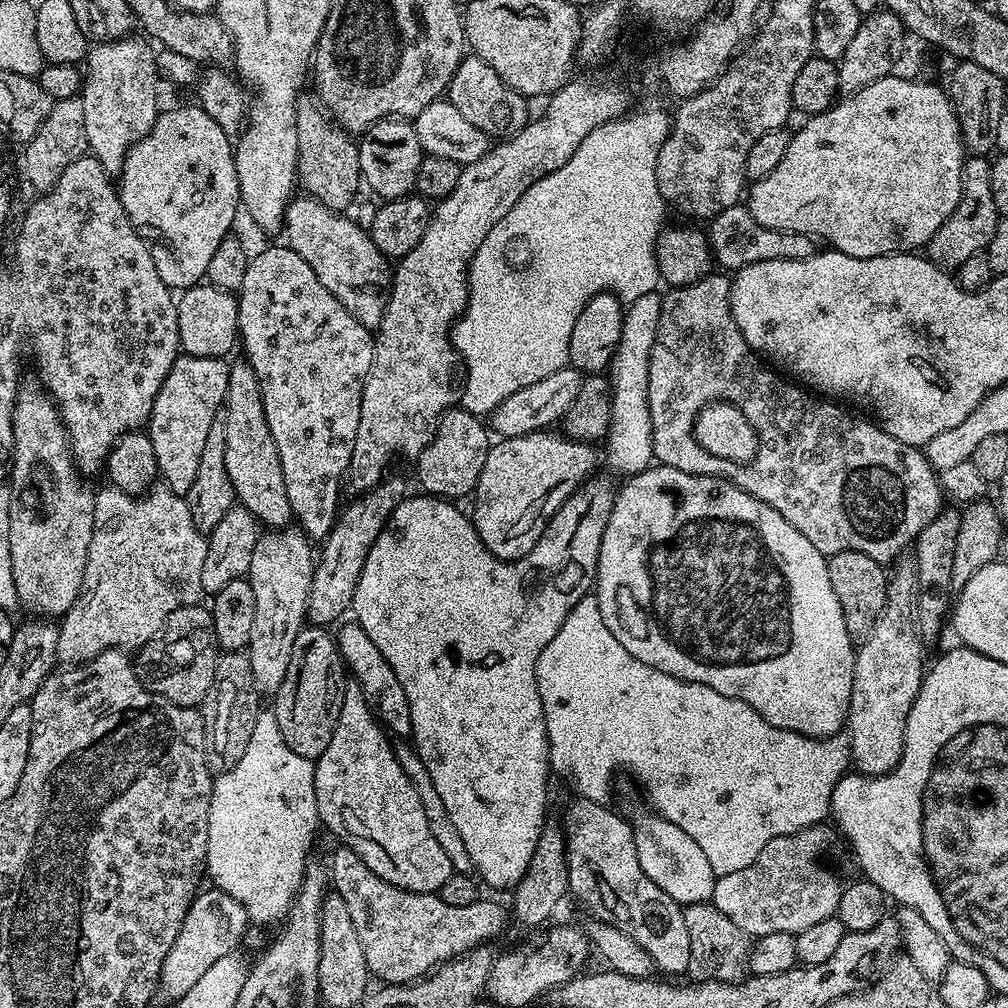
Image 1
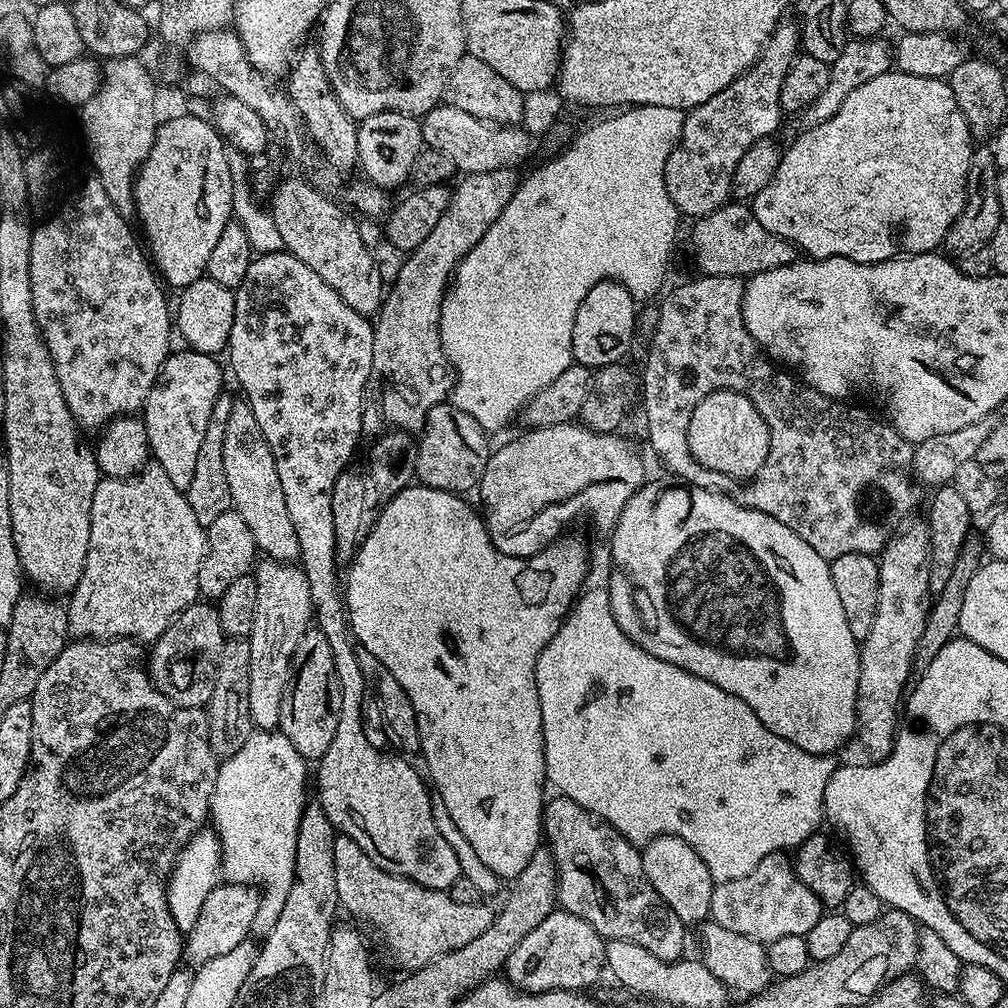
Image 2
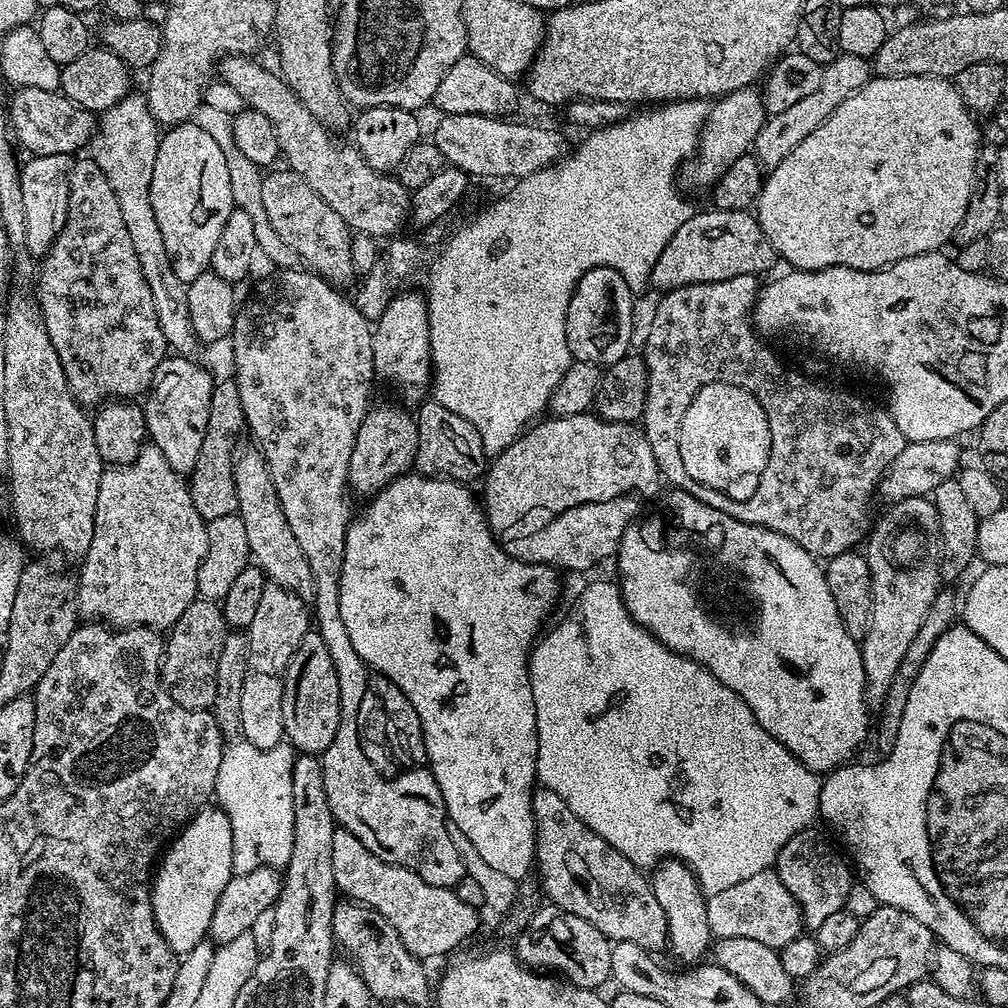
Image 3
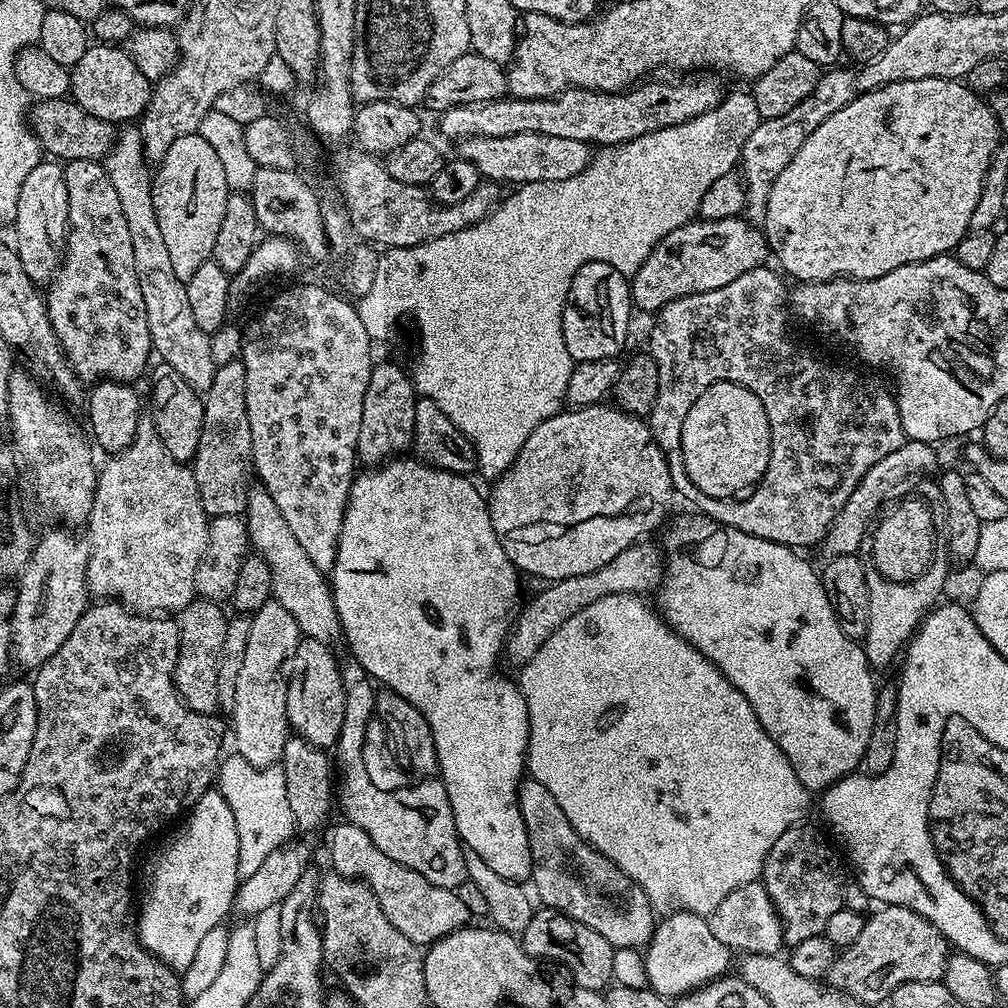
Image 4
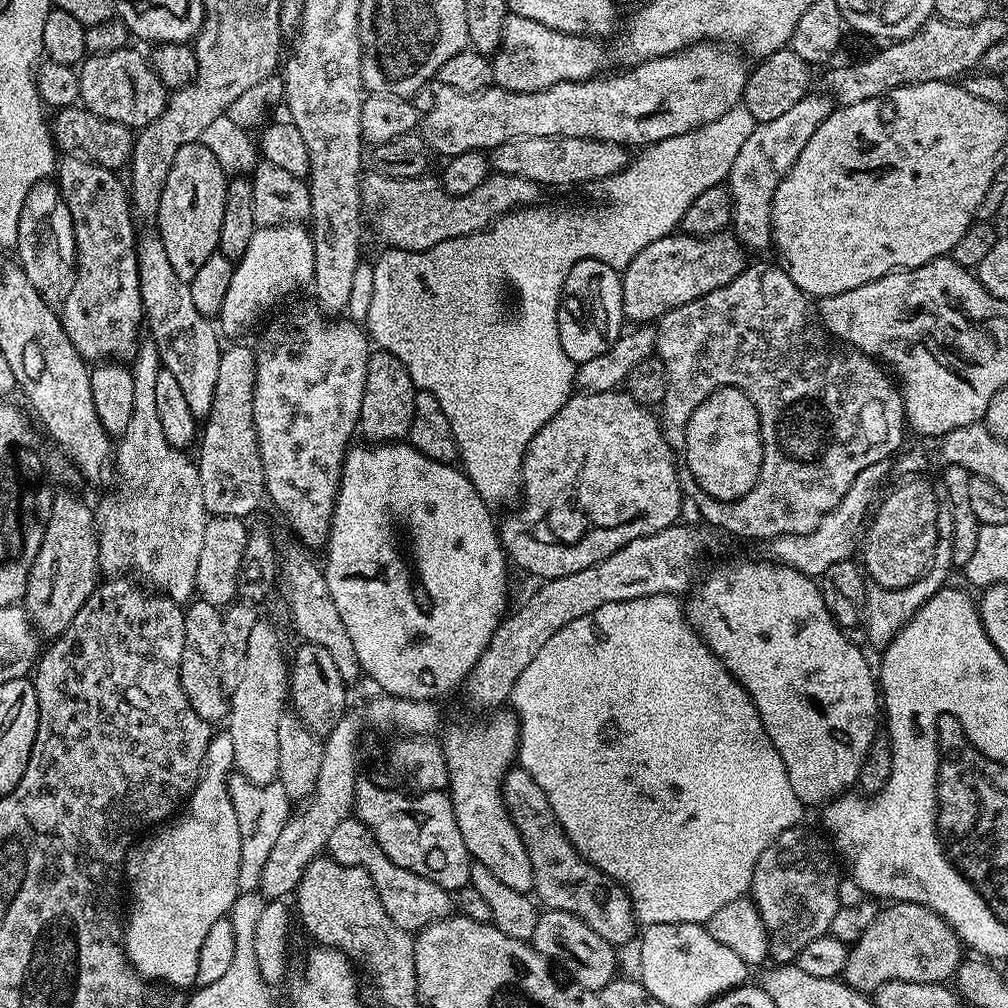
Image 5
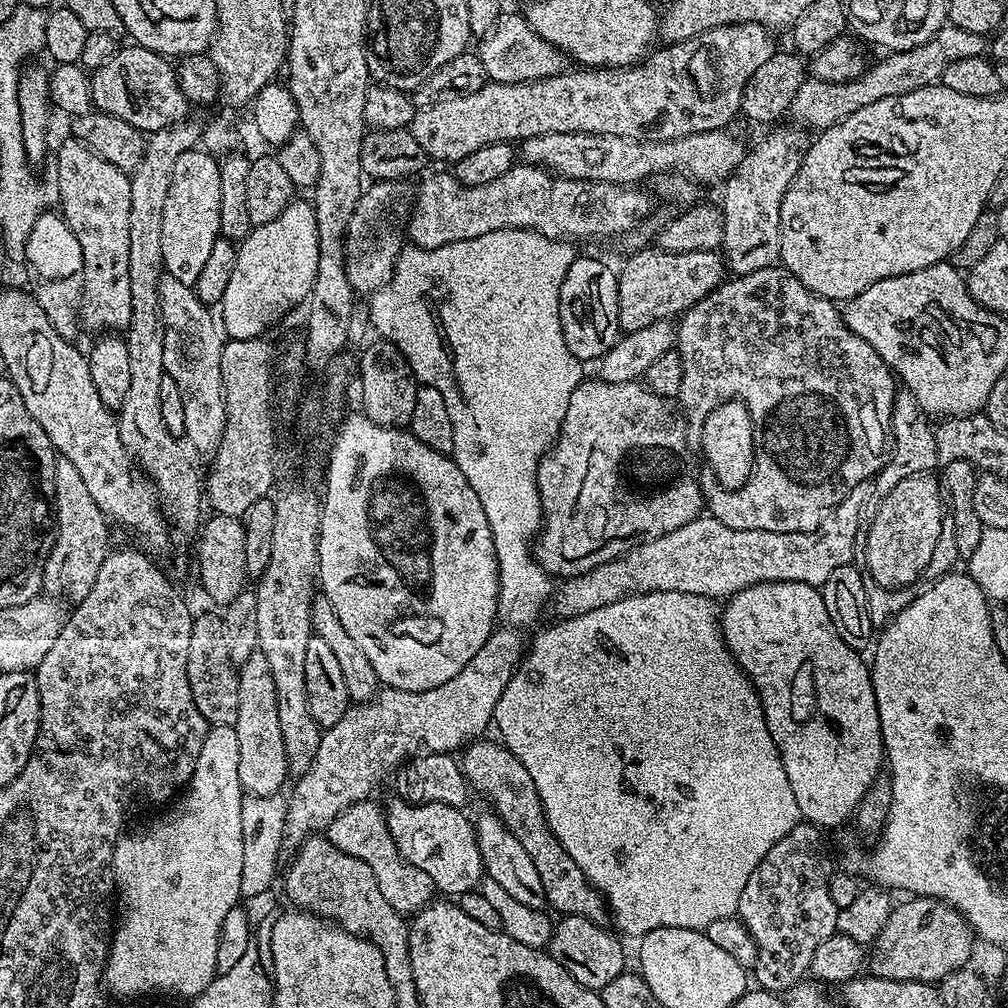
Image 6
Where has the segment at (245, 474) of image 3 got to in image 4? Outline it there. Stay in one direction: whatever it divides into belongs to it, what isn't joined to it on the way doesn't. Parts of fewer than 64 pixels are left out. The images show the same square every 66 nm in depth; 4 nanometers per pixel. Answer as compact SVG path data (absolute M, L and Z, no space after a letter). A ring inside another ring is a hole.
M262 486L249 487L242 519L248 528L251 551L261 556L266 566L270 566L272 599L290 610L294 622L298 622L301 637L329 646L341 643L344 628L340 625L336 603L325 573L320 572L314 562L310 562L306 550L302 550L302 545L298 538L294 538L286 518L279 512L274 498L270 498L270 494Z

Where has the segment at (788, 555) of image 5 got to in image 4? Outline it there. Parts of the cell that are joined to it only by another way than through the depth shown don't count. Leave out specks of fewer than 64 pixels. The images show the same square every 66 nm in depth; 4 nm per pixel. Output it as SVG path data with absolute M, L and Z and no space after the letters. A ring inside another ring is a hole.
M905 439L904 444L898 446L898 450L886 454L886 458L882 458L882 462L874 462L874 466L870 466L870 470L866 470L866 474L858 482L854 494L844 503L842 510L836 515L836 521L824 535L822 549L824 548L825 557L857 555L861 551L860 543L863 540L865 543L866 537L869 535L870 525L885 511L886 506L909 495L915 489L912 487L919 482L920 475L928 476L932 471L934 471L933 473L937 471L936 450L933 445Z

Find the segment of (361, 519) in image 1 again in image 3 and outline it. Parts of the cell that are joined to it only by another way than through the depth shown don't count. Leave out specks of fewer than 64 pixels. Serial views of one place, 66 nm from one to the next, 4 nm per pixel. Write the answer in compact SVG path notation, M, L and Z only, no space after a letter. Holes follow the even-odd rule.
M403 403L376 404L369 407L358 438L354 438L354 451L350 453L348 471L349 489L363 498L371 498L399 476L407 476L416 467L418 454L418 426L415 415Z

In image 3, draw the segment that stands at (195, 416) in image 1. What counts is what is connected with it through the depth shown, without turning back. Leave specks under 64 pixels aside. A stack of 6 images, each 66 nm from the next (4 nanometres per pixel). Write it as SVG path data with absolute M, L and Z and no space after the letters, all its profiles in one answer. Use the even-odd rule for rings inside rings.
M179 354L165 355L158 370L154 370L152 387L148 389L142 404L151 447L162 450L171 469L185 478L191 477L194 462L198 462L206 435L206 422L210 422L210 398L214 383L214 376L194 361Z

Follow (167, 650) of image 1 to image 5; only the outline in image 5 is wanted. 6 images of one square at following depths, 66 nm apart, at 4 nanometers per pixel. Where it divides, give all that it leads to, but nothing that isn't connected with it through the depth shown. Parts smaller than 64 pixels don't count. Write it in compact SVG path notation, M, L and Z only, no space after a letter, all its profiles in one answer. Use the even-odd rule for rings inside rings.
M199 598L193 599L184 608L186 646L182 646L182 666L180 667L182 690L190 706L194 706L194 714L198 714L198 718L206 718L213 722L227 721L230 703L229 693L224 691L220 681L223 617L221 609L210 606L210 602Z

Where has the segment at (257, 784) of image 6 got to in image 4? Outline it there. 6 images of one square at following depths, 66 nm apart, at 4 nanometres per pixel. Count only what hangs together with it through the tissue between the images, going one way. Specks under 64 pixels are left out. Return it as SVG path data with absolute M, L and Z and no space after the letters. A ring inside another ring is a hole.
M268 600L258 611L251 613L246 658L242 658L242 670L238 670L238 682L234 686L230 732L236 735L235 751L255 768L273 767L290 735L286 714L286 669L301 638L298 622L294 622L290 610L278 601Z

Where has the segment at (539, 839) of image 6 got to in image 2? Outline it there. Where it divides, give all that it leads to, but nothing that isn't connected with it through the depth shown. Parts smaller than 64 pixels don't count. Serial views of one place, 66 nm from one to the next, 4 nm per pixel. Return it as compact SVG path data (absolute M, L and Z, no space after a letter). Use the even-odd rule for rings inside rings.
M556 794L545 803L543 839L546 847L552 851L552 857L556 863L558 874L558 886L556 887L556 899L559 907L565 912L574 914L594 926L598 934L605 941L625 940L642 946L642 950L650 950L654 958L677 961L685 955L684 932L686 925L662 902L658 890L646 878L642 870L641 849L631 844L614 826L610 826L605 820L600 820L594 814L590 814L578 802L570 798Z

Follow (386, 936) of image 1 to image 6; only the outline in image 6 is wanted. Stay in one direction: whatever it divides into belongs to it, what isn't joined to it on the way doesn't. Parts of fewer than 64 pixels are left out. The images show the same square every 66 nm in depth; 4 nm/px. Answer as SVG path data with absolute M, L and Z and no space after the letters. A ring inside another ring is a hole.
M369 798L347 808L326 830L328 841L342 854L350 854L350 858L362 858L370 870L374 870L374 878L378 882L378 890L386 897L386 902L394 906L401 914L421 912L427 904L432 903L437 895L434 882L430 882L430 874L418 870L418 866L410 866L402 857L398 846L394 846L394 838L388 833L388 818L383 807L375 804L375 799Z

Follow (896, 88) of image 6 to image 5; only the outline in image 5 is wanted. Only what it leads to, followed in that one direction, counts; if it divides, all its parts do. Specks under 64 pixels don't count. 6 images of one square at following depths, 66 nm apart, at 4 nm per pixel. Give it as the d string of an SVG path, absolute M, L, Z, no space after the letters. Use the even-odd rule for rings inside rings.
M989 14L973 24L951 24L949 20L933 18L910 38L885 43L881 47L884 49L874 53L869 60L860 60L857 64L838 69L832 76L832 88L837 96L835 99L840 99L841 105L853 104L866 102L866 98L887 96L902 86L931 80L955 81L971 73L979 65L982 54L1004 39L1004 24L995 14Z

